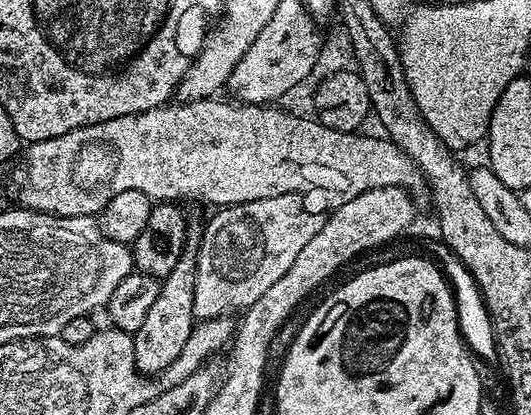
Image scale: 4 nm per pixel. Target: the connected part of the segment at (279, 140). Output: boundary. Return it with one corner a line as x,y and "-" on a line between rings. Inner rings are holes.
212,97
210,99
198,99
192,103
180,102
179,108
174,111
171,105
154,107
151,111
142,111
140,115
126,115
110,119
104,123
94,123
88,127
78,127
61,137
53,137
45,141
37,141
26,148
23,159
23,176
19,179
19,203
20,208
29,211
40,211
46,215
60,215
61,217
77,217
78,215
98,216
113,201
117,193
125,193
129,189
137,189
148,195
152,201
181,201
186,196
189,199
204,199
212,203
212,208
232,207
234,203
248,203
265,197
277,197
278,195
290,195
302,192
302,187
307,191
320,191
323,195
332,195
336,204
345,201
353,201
361,193
378,187
401,187
408,192
424,190
425,180
416,165
400,147
392,143
386,137
378,139
375,135
363,135
353,131
338,131
329,129
324,123
314,118
302,119
299,115
286,115
283,111
274,111
271,105
239,105
234,102
222,103
222,98

